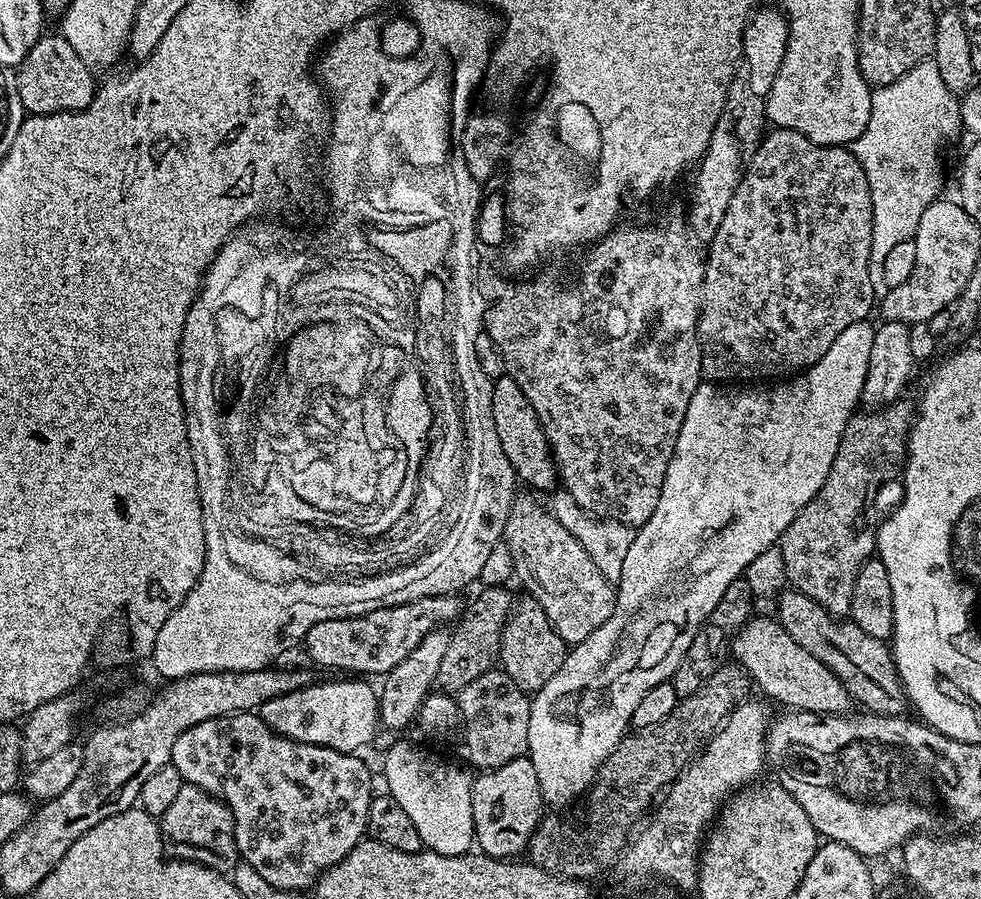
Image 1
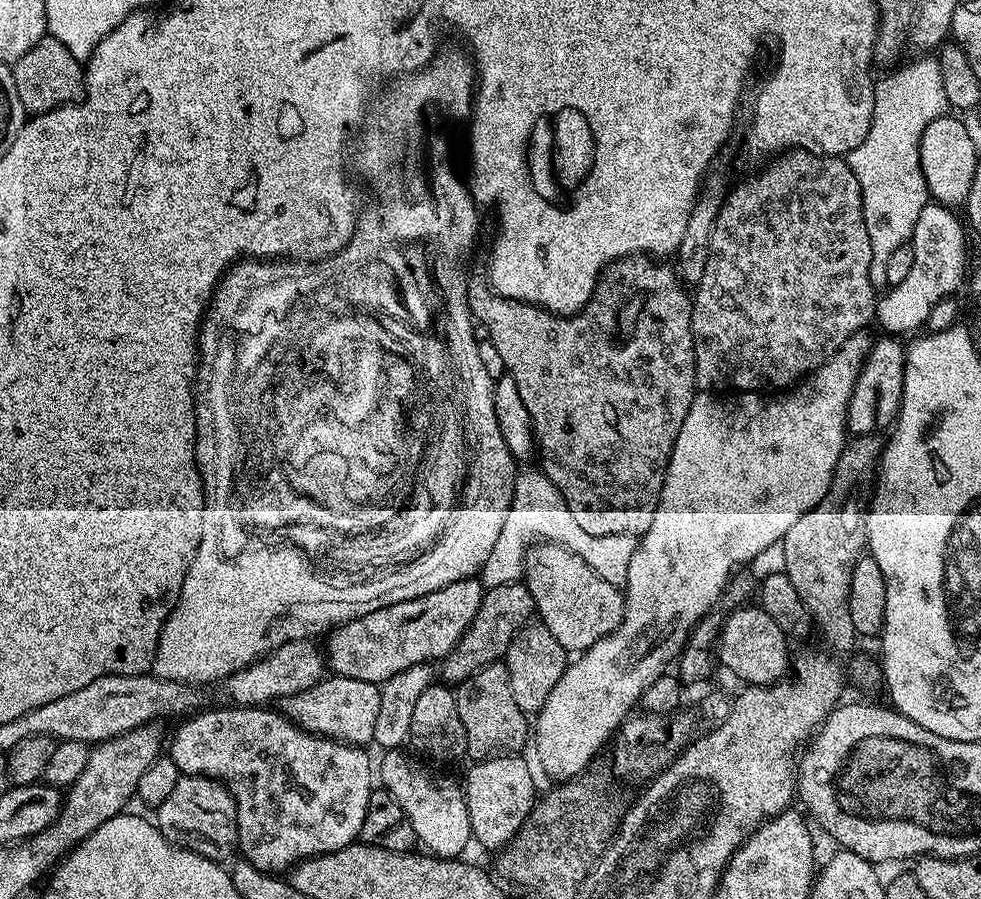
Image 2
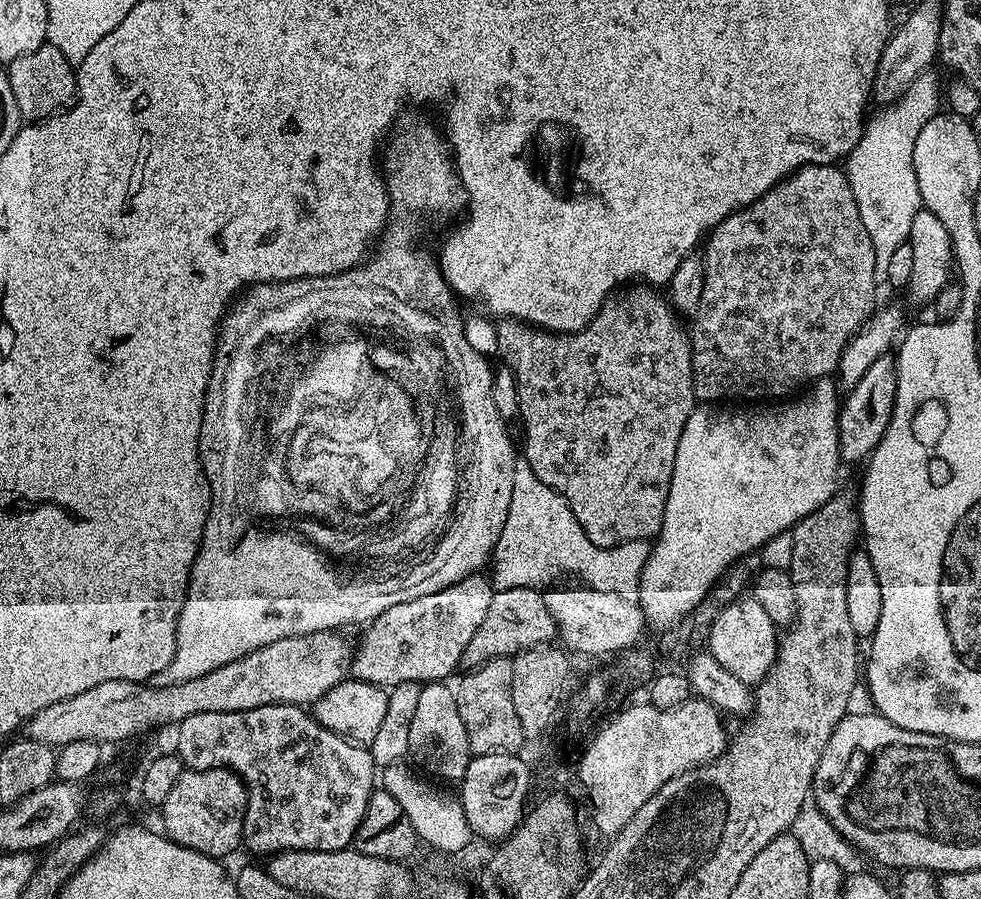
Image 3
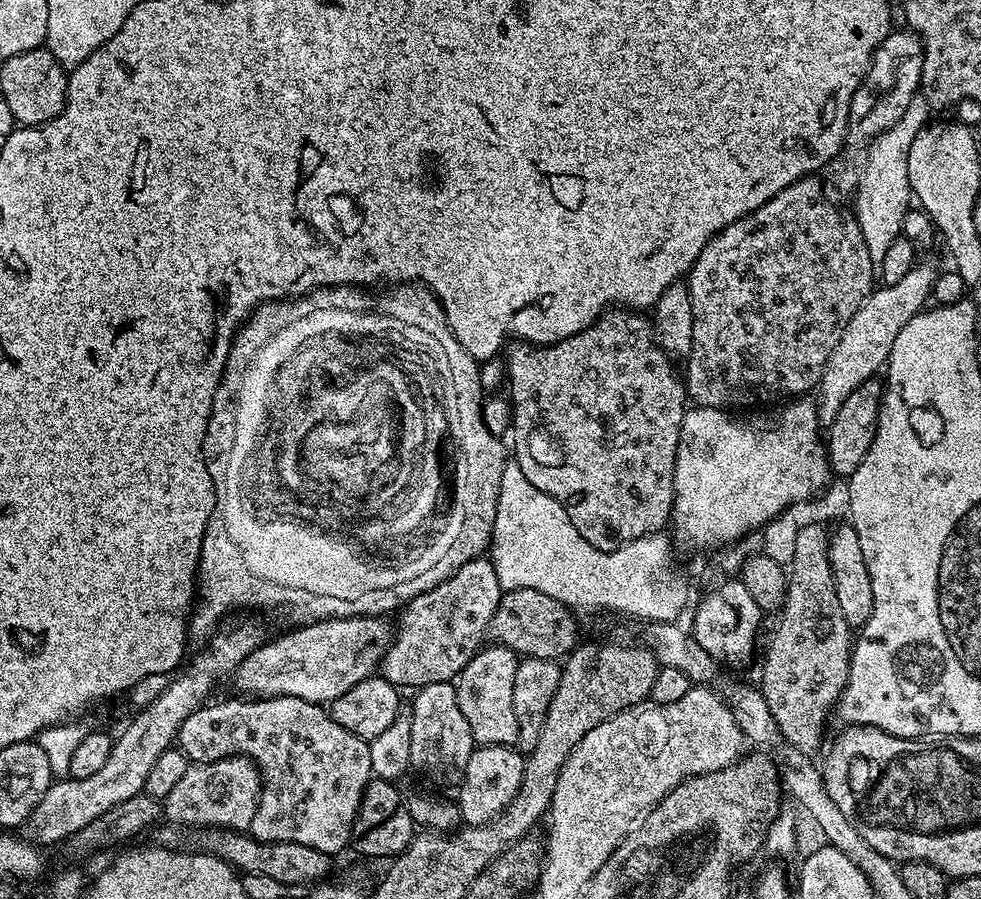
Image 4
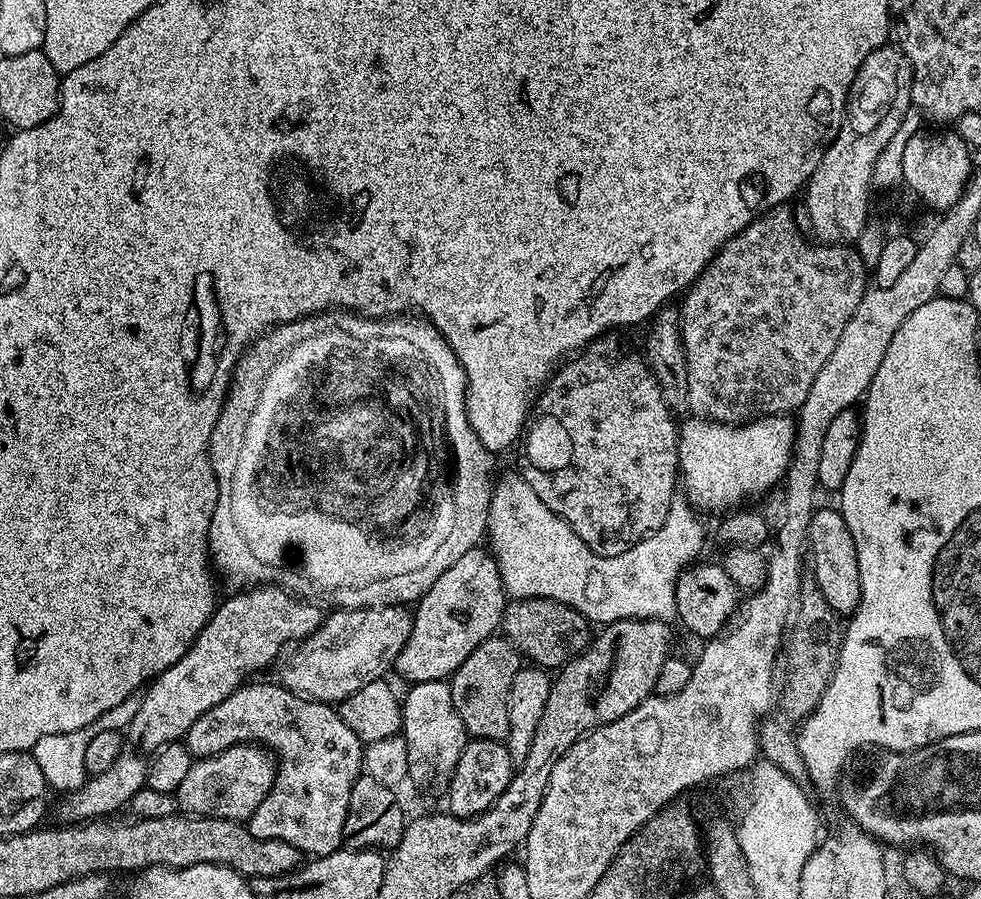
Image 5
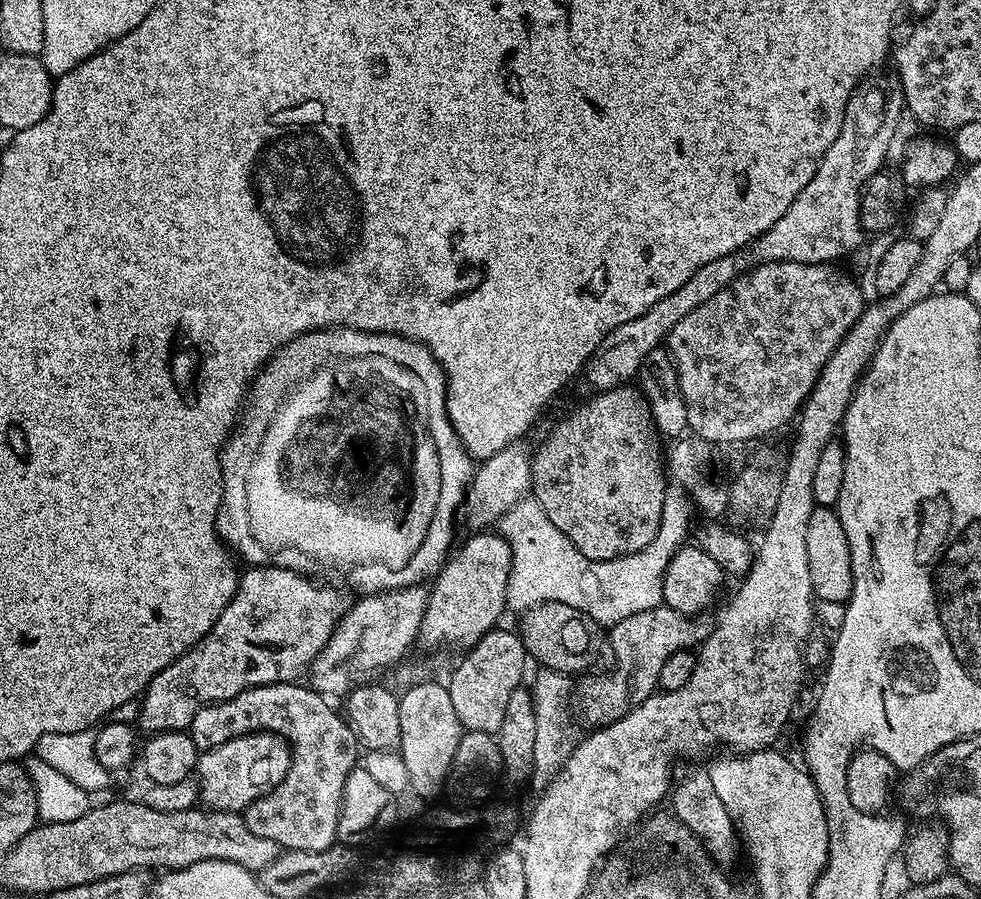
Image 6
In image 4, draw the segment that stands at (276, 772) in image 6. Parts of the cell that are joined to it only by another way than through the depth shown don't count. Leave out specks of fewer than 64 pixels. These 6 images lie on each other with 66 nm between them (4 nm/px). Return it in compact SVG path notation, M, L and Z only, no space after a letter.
M227 756L214 762L189 763L185 776L162 802L162 812L176 824L248 830L260 801L260 769L245 756Z

